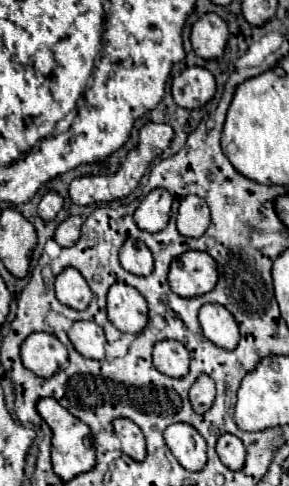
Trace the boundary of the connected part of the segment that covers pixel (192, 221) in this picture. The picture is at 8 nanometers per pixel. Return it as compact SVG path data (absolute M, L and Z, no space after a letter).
M194 194L182 198L176 226L178 226L178 232L184 236L202 236L210 226L208 204Z

